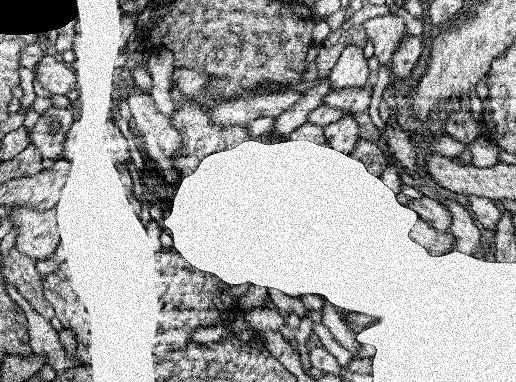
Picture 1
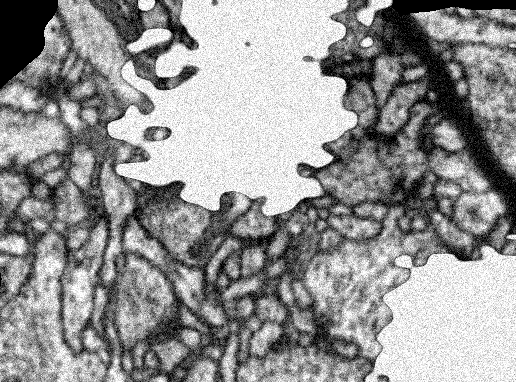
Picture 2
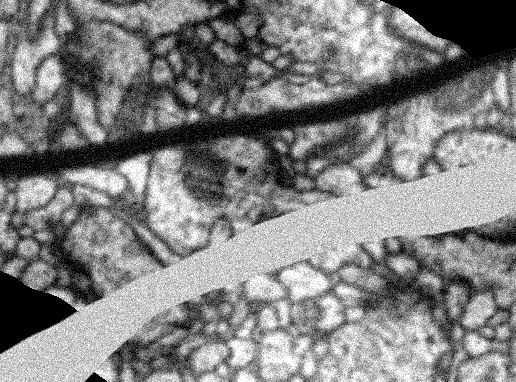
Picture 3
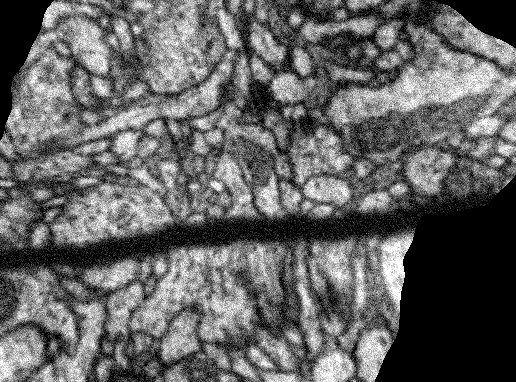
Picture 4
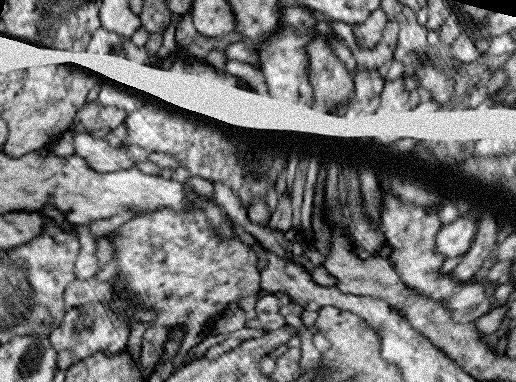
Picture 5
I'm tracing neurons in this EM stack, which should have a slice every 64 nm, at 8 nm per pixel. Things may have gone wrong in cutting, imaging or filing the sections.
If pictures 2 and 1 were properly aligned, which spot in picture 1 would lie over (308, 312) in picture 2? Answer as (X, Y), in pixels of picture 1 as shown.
(244, 315)

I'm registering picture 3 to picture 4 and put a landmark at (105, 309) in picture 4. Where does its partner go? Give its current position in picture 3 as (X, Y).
(359, 177)

